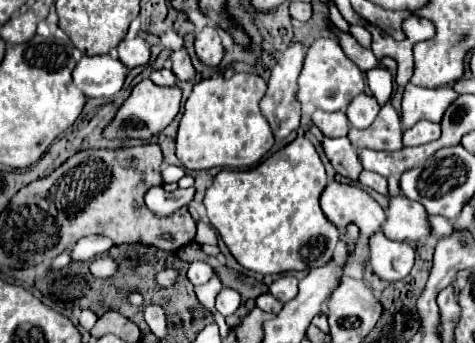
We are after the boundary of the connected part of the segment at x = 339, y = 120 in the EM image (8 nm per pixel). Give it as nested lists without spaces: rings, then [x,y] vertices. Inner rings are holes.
[[[316,110],[312,114],[312,122],[322,130],[324,136],[328,138],[340,138],[340,136],[346,136],[348,130],[350,130],[350,124],[348,124],[348,118],[342,110],[338,112],[322,112],[322,110]]]

